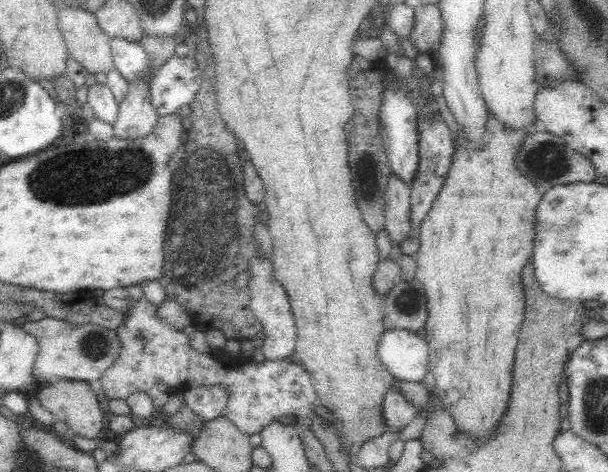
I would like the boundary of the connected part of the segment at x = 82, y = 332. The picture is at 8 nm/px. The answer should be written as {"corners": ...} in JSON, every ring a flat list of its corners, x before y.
{"corners":[[45,317,38,321,24,322,21,329,32,335,38,345,38,354,32,369,35,388,54,380,100,380,119,355,120,341,116,330,105,329,94,323,74,327,58,319]]}

